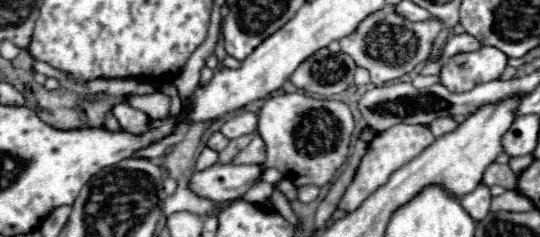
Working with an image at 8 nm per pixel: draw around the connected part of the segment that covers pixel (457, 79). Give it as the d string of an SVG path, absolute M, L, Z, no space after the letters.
M481 47L479 51L473 53L461 53L461 55L453 55L449 59L443 59L445 67L441 71L441 83L445 87L449 87L451 91L469 91L473 89L477 83L487 83L493 79L499 79L507 67L507 55L503 51L497 51L495 47Z

